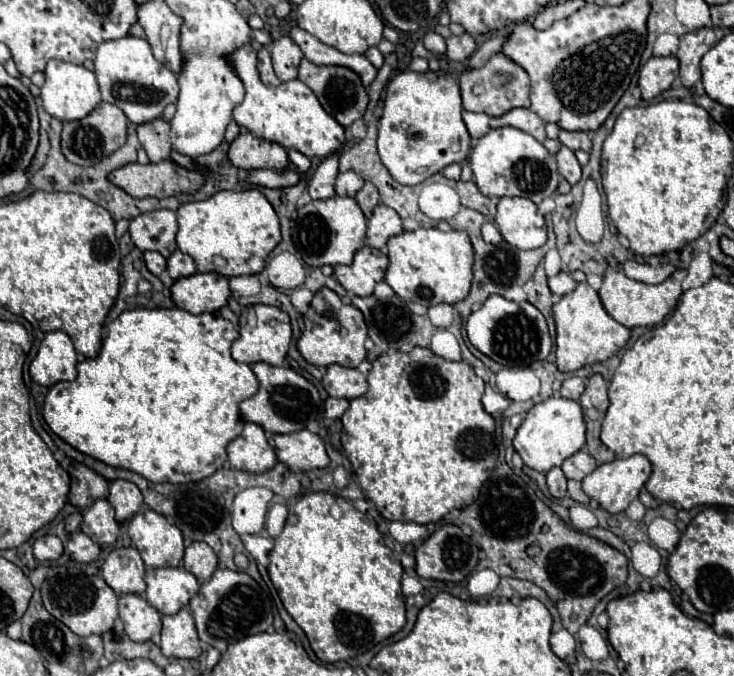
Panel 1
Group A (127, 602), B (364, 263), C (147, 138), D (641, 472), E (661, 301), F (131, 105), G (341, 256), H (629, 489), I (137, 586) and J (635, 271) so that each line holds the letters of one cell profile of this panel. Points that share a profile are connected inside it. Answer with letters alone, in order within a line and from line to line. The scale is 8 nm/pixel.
A
B
C
D H
E
F
G
I
J

